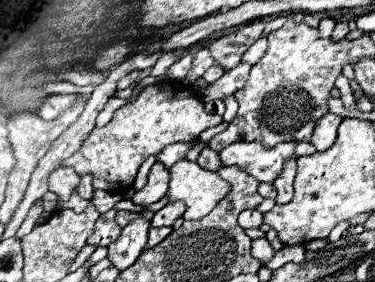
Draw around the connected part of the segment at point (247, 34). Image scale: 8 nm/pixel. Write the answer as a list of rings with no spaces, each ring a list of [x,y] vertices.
[[[254,21],[254,23],[248,23],[248,25],[242,25],[240,29],[228,33],[228,35],[222,35],[218,39],[214,39],[208,49],[212,53],[212,57],[216,59],[218,65],[222,65],[226,71],[236,67],[240,61],[242,61],[242,55],[244,51],[262,35],[264,31],[264,21]]]

